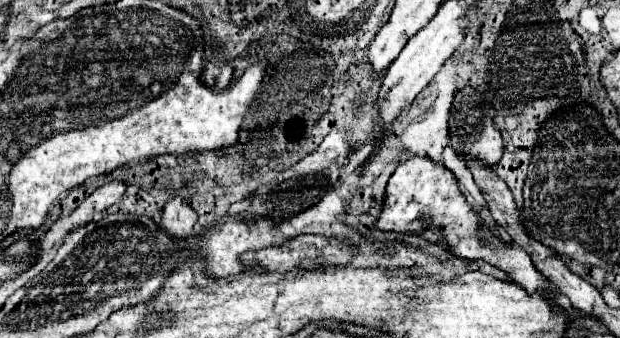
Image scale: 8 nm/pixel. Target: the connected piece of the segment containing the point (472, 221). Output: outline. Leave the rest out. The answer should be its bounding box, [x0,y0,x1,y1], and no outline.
[376,156,556,300]

